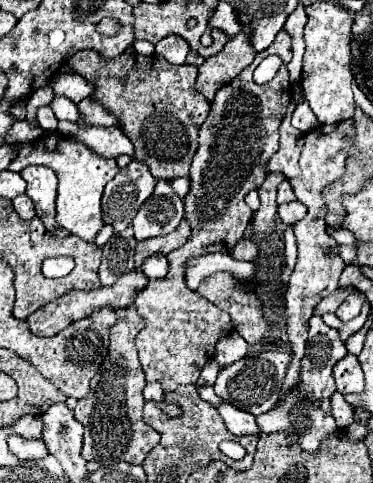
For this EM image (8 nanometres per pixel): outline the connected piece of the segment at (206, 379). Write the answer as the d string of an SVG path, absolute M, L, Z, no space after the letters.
M212 358L202 369L200 377L196 382L195 386L198 388L200 386L209 386L213 385L216 381L216 378L219 374L218 364Z

